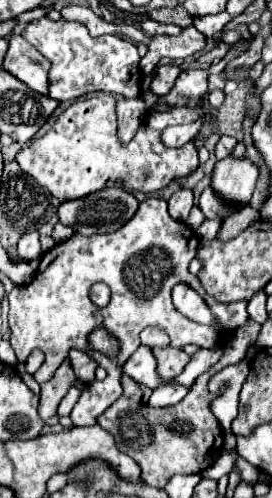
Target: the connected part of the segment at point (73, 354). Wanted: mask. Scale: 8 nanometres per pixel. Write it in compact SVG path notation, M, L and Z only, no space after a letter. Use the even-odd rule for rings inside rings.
M71 350L69 352L69 360L71 360L71 368L73 368L73 372L75 372L75 376L79 380L83 380L85 384L93 382L97 364L95 364L95 360L89 354L85 354L81 350Z

